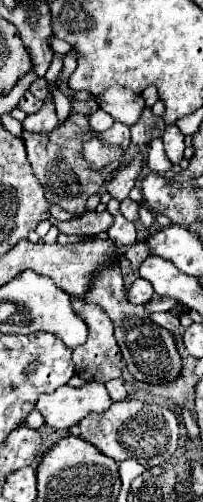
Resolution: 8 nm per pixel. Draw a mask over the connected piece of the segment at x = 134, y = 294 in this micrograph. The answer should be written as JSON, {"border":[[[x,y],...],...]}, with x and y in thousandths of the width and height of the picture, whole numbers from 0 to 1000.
{"border":[[[675,552],[665,564],[655,564],[655,568],[635,572],[635,580],[626,580],[635,604],[655,604],[655,608],[704,608],[704,604],[724,604],[724,600],[744,596],[744,588],[754,588],[754,572],[734,568],[734,560],[714,560],[714,556],[695,556],[695,552]]]}

